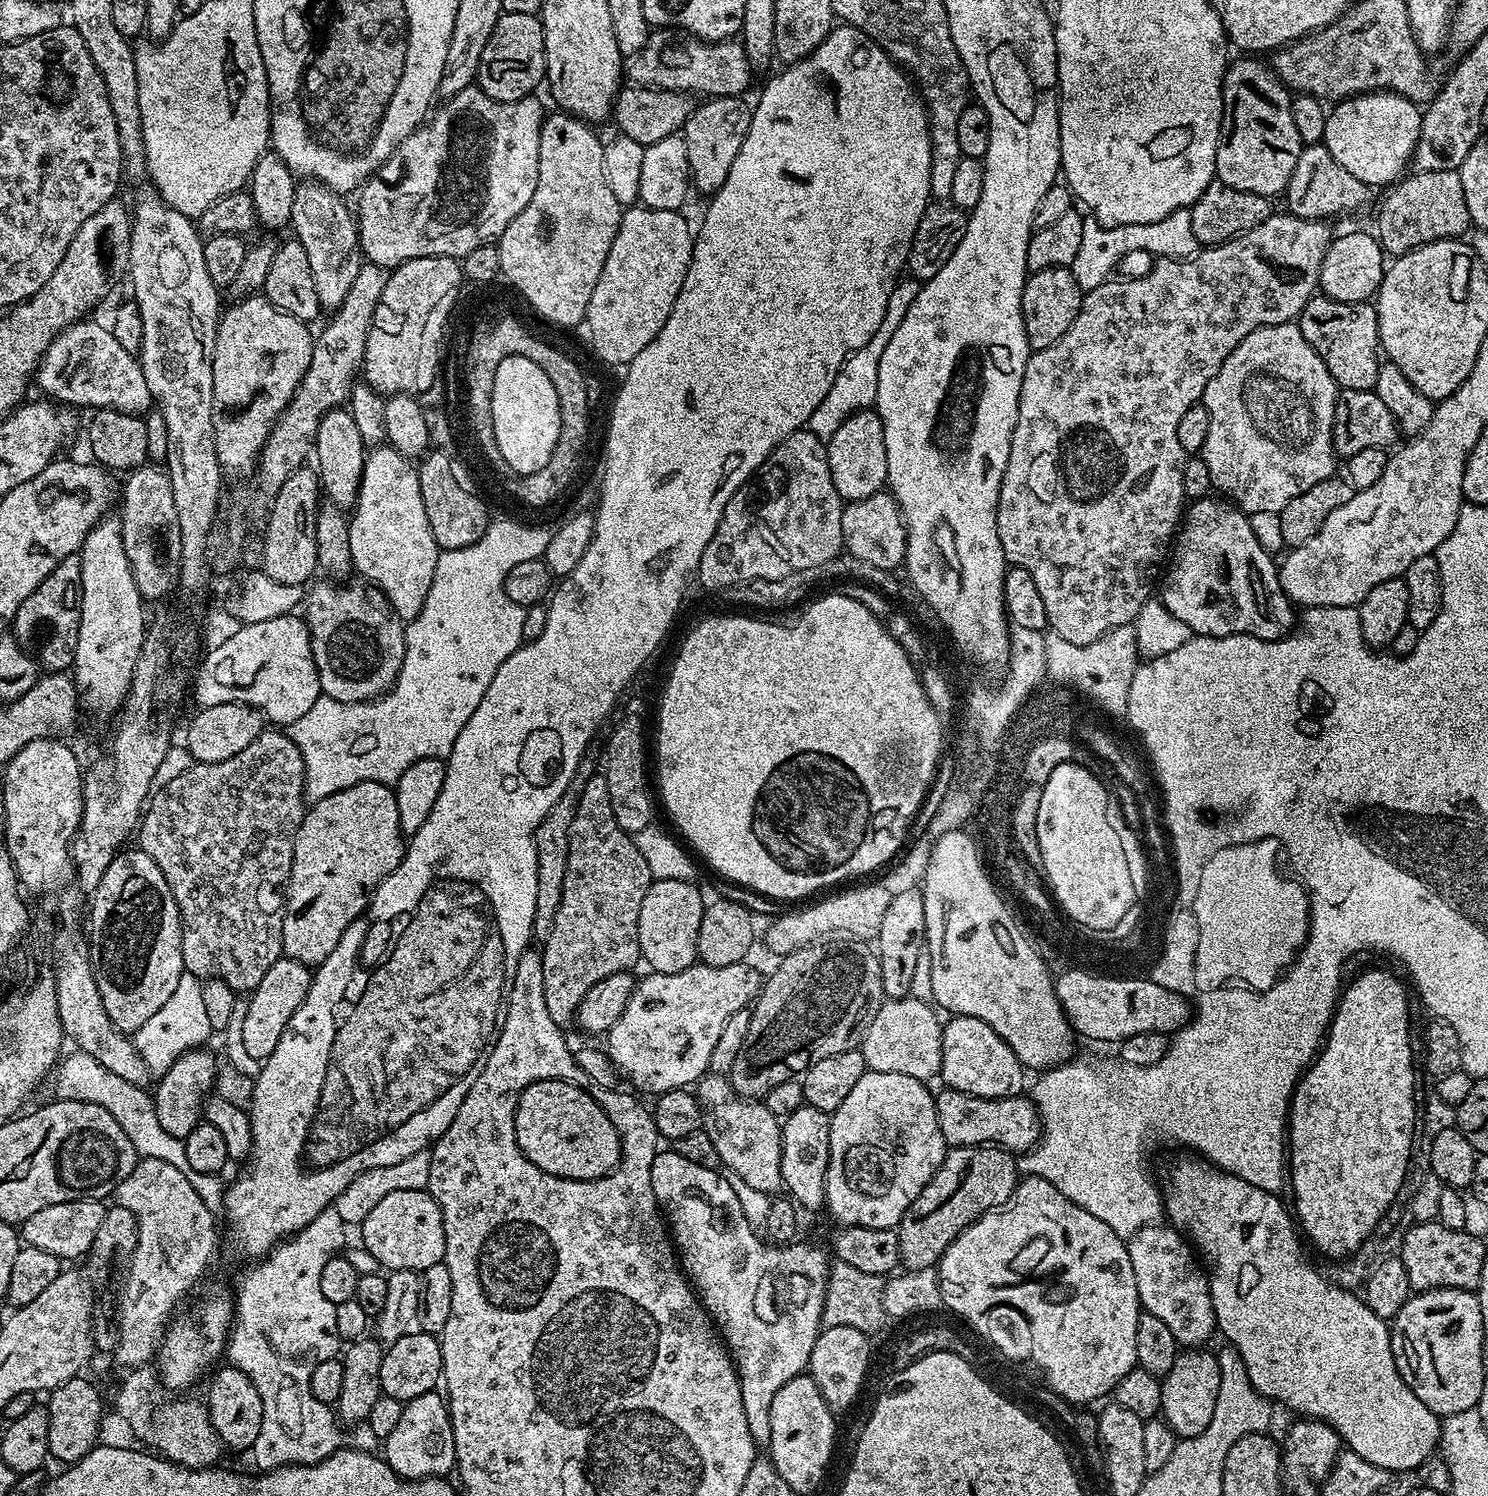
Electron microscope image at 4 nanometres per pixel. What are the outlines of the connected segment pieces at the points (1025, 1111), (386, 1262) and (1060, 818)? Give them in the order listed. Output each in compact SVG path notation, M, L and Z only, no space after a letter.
M944 1086L941 1087L941 1092L935 1093L936 1097L936 1113L938 1114L938 1130L942 1130L942 1138L944 1143L954 1148L971 1148L973 1146L995 1146L998 1148L1005 1148L1007 1152L1013 1154L1023 1154L1030 1148L1036 1147L1037 1140L1040 1139L1040 1115L1036 1112L1036 1105L1032 1103L1031 1099L1027 1095L1021 1094L1019 1096L1007 1096L1006 1098L978 1098L977 1096L971 1096L970 1094L962 1094L958 1090Z
M394 1190L394 1194L386 1194L370 1214L358 1225L358 1232L362 1239L362 1246L378 1258L381 1269L397 1272L398 1270L410 1270L411 1272L423 1272L430 1266L441 1263L446 1250L446 1234L444 1233L444 1219L438 1202L426 1190Z
M1080 762L1058 766L1041 790L1038 804L1037 840L1041 861L1047 864L1050 882L1056 885L1064 908L1092 927L1108 927L1124 915L1132 900L1124 853L1111 832L1102 804L1103 791Z

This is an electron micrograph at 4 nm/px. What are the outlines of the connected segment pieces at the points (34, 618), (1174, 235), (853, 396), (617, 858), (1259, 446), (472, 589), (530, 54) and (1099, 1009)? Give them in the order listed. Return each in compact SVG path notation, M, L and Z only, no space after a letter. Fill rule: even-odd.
M79 555L63 558L60 565L34 590L17 610L11 631L17 642L31 652L44 670L68 670L75 665L82 598Z
M1189 209L1174 210L1162 222L1146 222L1145 224L1123 224L1113 228L1101 228L1100 223L1091 214L1084 216L1082 226L1082 243L1078 246L1078 255L1071 264L1072 273L1082 290L1097 288L1113 275L1116 263L1127 252L1149 252L1152 258L1165 260L1187 260L1201 251L1202 245L1194 238L1194 230L1190 226L1192 217Z
M911 278L897 282L890 294L890 302L886 302L886 314L882 318L882 326L878 326L874 338L870 338L870 342L862 346L862 350L850 354L844 365L838 369L838 378L834 378L834 386L830 386L830 394L826 394L826 398L818 402L818 410L810 414L806 425L807 431L813 432L817 438L827 442L834 434L834 430L838 430L838 426L842 426L842 422L850 418L850 414L863 412L875 405L878 394L878 362L882 362L882 354L886 351L886 345L890 343L894 330L898 330L902 318L906 318L906 310L910 310L910 302L918 298L920 286L921 281Z
M602 774L592 775L582 786L580 797L576 803L574 810L574 818L570 822L570 830L568 837L570 838L570 858L566 862L566 882L562 890L562 902L558 906L558 914L554 914L554 922L547 940L542 944L542 982L546 986L546 1010L550 1010L550 1018L554 1018L554 1022L561 1026L570 1025L575 1021L576 1011L582 1002L582 998L586 998L586 990L590 990L590 986L594 986L594 982L602 982L602 978L606 978L610 974L618 974L635 969L635 964L641 963L640 943L638 942L638 914L642 910L642 898L646 898L646 890L653 882L650 874L650 866L646 866L646 858L642 858L642 854L638 854L638 846L635 839L629 833L622 830L622 826L618 826L618 822L614 818L614 806L610 798L610 786L608 779Z
M1299 323L1266 324L1263 328L1246 334L1246 338L1242 338L1242 342L1238 342L1238 346L1228 355L1226 362L1222 362L1222 370L1218 370L1218 374L1214 374L1214 378L1210 378L1208 386L1209 388L1204 391L1202 403L1204 409L1210 414L1210 434L1206 434L1206 442L1202 449L1202 455L1206 466L1210 470L1213 489L1217 493L1223 494L1245 514L1254 512L1274 512L1278 514L1284 509L1286 502L1290 502L1290 498L1294 498L1298 494L1306 494L1310 483L1308 468L1312 471L1311 479L1313 481L1325 479L1324 436L1326 440L1326 438L1332 435L1332 427L1334 426L1334 389L1337 385L1330 374L1330 370L1326 370L1326 362L1322 362L1322 358L1318 358L1318 354L1314 350L1314 346L1310 346L1310 342L1306 342L1306 338L1302 338L1302 330ZM1308 444L1313 444L1313 456L1309 464Z
M496 518L492 523L496 528L489 523L478 542L458 550L441 551L426 602L416 619L407 621L404 629L404 661L396 683L383 696L363 704L343 704L321 694L318 702L314 702L298 722L291 724L292 741L302 750L305 801L330 798L330 794L338 794L338 790L346 790L346 786L358 782L392 786L406 774L406 766L414 766L414 762L431 756L447 758L452 753L462 726L466 726L470 714L478 710L478 702L482 702L482 694L486 694L494 674L498 674L498 666L525 643L522 622L526 610L510 602L504 592L506 574L510 574L518 562L541 559L546 546L550 546L548 532L516 528L508 518Z
M504 12L494 26L493 34L482 52L481 60L475 76L475 83L489 96L498 102L514 102L527 96L533 95L536 87L543 85L546 80L546 46L544 45L544 31L539 15L536 14L514 14Z
M1080 972L1064 975L1064 980L1059 980L1055 985L1062 1010L1083 1039L1085 1036L1088 1040L1119 1042L1130 1038L1130 1034L1175 1034L1190 1019L1190 1005L1184 997L1177 993L1164 994L1156 987L1120 980L1092 980Z

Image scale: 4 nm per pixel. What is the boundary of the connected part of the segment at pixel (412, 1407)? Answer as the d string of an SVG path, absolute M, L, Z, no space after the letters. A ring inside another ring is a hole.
M439 1391L418 1394L418 1398L407 1401L402 1410L402 1418L394 1425L394 1430L383 1437L383 1459L388 1461L394 1471L406 1480L427 1480L444 1478L456 1467L454 1450L454 1430L448 1413L447 1399Z

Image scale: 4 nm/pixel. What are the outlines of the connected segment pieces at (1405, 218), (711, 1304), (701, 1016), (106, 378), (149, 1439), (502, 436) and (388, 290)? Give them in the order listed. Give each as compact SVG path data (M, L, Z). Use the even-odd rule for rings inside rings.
M1413 171L1405 175L1389 192L1392 193L1381 202L1376 212L1374 227L1374 235L1389 257L1401 256L1430 242L1463 237L1463 232L1472 224L1466 210L1466 198L1462 194L1459 171Z
M674 1150L664 1151L657 1151L650 1170L656 1203L670 1229L683 1271L708 1315L713 1318L716 1308L736 1308L736 1296L756 1296L756 1284L760 1284L756 1276L764 1276L764 1268L768 1268L768 1264L764 1264L764 1256L772 1256L778 1246L768 1242L763 1244L756 1237L759 1236L757 1229L750 1226L742 1210L742 1202L738 1202L738 1194L734 1194L734 1186L730 1186L717 1169L698 1166L698 1162L690 1162L690 1158L682 1158L682 1154Z
M697 962L678 974L649 971L647 975L637 979L634 994L630 1002L626 1002L626 1010L622 1010L622 1018L618 1018L606 1034L607 1054L616 1065L617 1073L623 1079L625 1076L637 1093L659 1094L675 1088L688 1088L709 1071L710 1054L726 1022L730 1022L738 1010L748 1008L755 1001L762 987L762 976L748 962L734 966L706 966Z
M92 318L71 324L65 332L52 339L52 345L40 359L34 384L45 392L45 397L77 409L109 408L143 417L154 408L150 386L146 386L146 374L142 374L139 359L118 343L107 323L95 324Z
M143 1366L123 1373L124 1381L116 1388L116 1412L145 1440L153 1453L159 1454L183 1468L210 1468L221 1463L222 1445L214 1426L208 1417L208 1405L203 1399L191 1400L188 1394L173 1394L165 1388L159 1375L151 1372L151 1367Z
M524 356L506 357L499 363L494 377L492 416L498 450L517 477L534 475L551 460L559 438L559 400L553 383L538 363Z
M423 256L405 260L397 268L391 269L387 277L382 298L374 310L370 334L366 338L362 376L374 391L381 394L419 394L430 390L430 382L438 379L438 373L442 368L440 343L444 340L444 327L448 324L448 315L453 315L457 296L462 291L462 264L454 256Z

